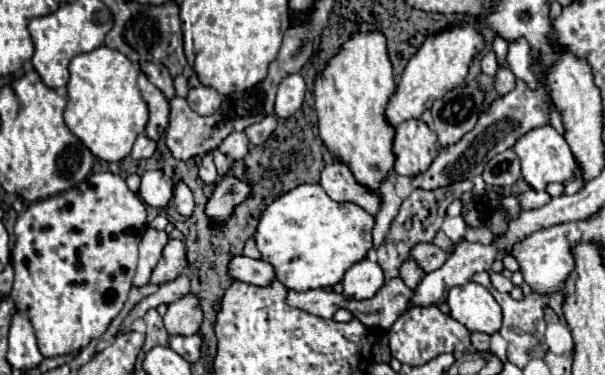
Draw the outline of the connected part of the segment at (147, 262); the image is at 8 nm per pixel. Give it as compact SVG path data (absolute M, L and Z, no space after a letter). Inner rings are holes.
M151 227L145 231L145 237L139 243L139 263L137 263L137 271L133 277L133 287L143 287L149 283L151 271L159 263L161 251L167 241L169 237L165 231L157 231Z

